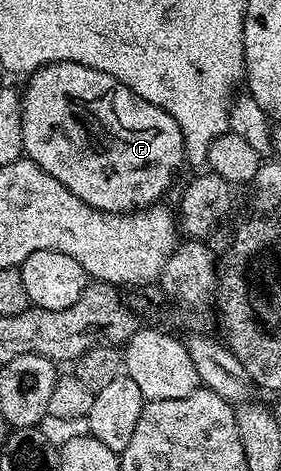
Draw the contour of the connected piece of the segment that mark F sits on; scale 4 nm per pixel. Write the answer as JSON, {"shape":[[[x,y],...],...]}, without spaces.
{"shape":[[[51,63],[40,71],[31,72],[22,88],[23,96],[23,150],[26,158],[34,161],[49,177],[57,177],[69,193],[93,209],[108,213],[134,213],[158,204],[171,187],[175,170],[184,166],[183,134],[157,105],[137,97],[121,81],[89,69],[89,65]]]}

